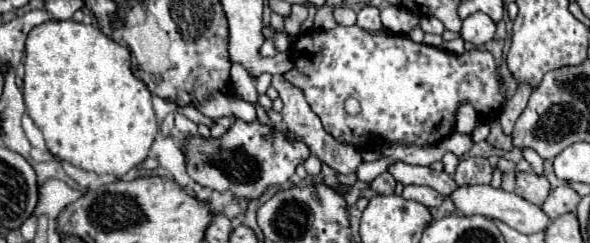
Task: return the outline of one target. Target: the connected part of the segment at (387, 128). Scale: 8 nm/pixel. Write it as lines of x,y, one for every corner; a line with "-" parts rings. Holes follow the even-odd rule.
337,24
333,30
307,30
289,46
289,56
293,68
283,74
285,80
301,88
307,104
321,118
325,132
357,150
375,146
379,138
423,148
439,144
453,132
455,112
463,104
471,104
489,122
507,98
489,50
473,48
463,54
451,54
383,28
365,32
357,24
-
347,98
359,100
361,112
357,116
345,112
343,104

